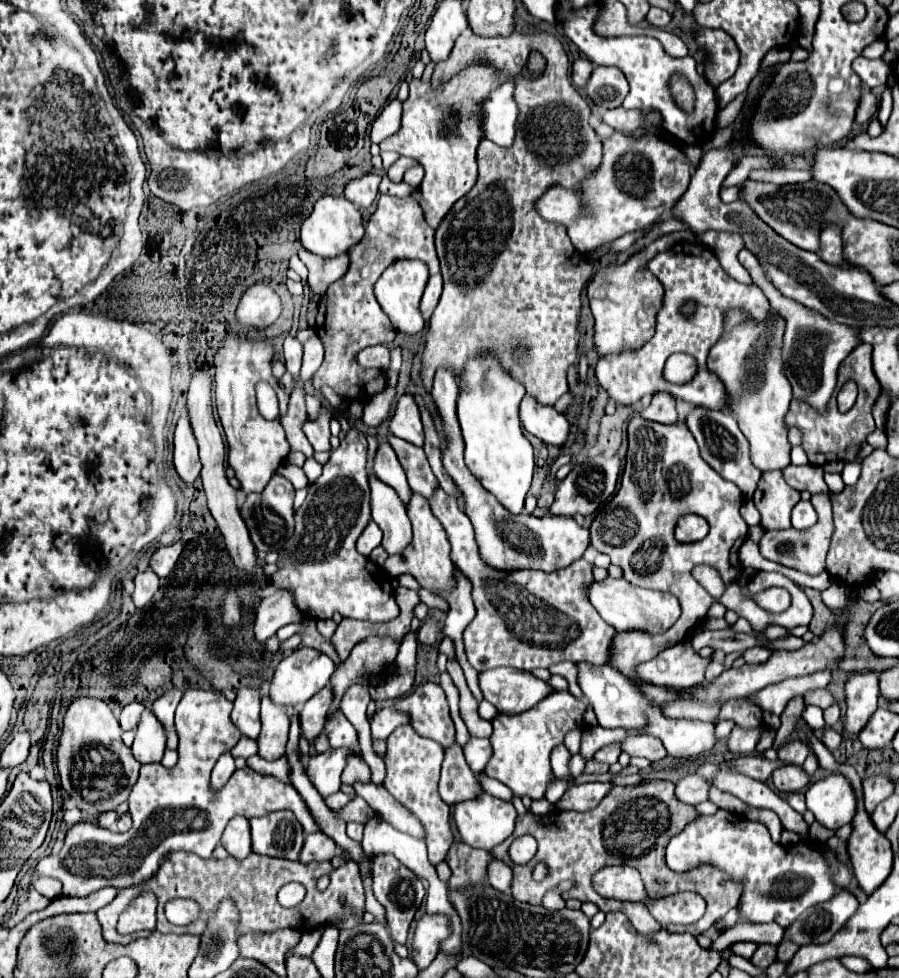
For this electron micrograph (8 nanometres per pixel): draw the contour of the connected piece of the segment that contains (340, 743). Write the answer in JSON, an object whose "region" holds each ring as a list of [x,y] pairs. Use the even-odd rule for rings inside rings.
{"region":[[[336,713],[334,717],[330,717],[330,719],[326,721],[324,729],[326,729],[328,739],[330,739],[330,745],[332,745],[334,749],[336,749],[336,747],[352,747],[352,751],[356,751],[356,755],[362,757],[356,729],[352,727],[352,723],[350,723],[342,713]]]}

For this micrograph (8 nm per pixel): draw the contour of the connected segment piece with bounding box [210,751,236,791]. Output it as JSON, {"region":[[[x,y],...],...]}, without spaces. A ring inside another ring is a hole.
{"region":[[[230,751],[222,753],[211,772],[210,783],[212,791],[221,789],[224,783],[228,781],[228,777],[232,775],[234,769],[236,769],[236,767],[234,767],[234,757],[230,755]]]}

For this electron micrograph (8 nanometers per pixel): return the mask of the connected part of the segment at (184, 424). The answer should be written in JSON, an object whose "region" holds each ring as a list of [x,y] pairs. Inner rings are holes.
{"region":[[[182,413],[182,417],[178,419],[174,431],[174,467],[186,485],[192,485],[202,469],[198,459],[198,443],[194,439],[186,413]]]}

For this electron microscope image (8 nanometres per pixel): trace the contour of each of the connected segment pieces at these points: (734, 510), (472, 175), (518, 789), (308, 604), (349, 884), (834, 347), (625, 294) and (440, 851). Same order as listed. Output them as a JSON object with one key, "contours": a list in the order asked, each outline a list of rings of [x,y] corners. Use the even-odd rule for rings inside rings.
{"contours":[[[[632,415],[628,423],[628,453],[620,489],[594,517],[590,525],[590,539],[600,553],[602,541],[610,543],[606,545],[606,555],[612,559],[612,565],[622,569],[622,577],[626,581],[636,587],[650,589],[654,575],[656,589],[652,591],[672,593],[680,601],[682,609],[686,605],[688,633],[690,629],[700,625],[700,621],[704,621],[710,605],[717,601],[692,577],[692,569],[702,563],[718,569],[724,583],[728,583],[726,591],[718,601],[728,610],[738,611],[740,617],[752,623],[752,629],[762,631],[770,623],[786,629],[796,625],[808,625],[812,619],[812,605],[808,597],[798,585],[794,585],[788,577],[780,573],[758,571],[750,579],[748,589],[752,595],[756,595],[770,587],[782,587],[794,597],[794,607],[788,607],[782,613],[770,613],[758,607],[752,597],[746,598],[743,595],[737,582],[740,573],[738,549],[746,541],[748,525],[740,517],[740,505],[740,489],[734,483],[722,479],[712,467],[708,467],[708,463],[700,457],[696,441],[684,421],[678,421],[674,425],[662,425],[642,419],[640,415]]],[[[472,65],[472,67],[464,69],[464,71],[462,71],[462,79],[460,79],[460,77],[454,77],[454,79],[450,79],[448,83],[444,83],[440,89],[432,89],[430,83],[424,83],[422,79],[412,79],[412,83],[410,83],[410,95],[408,95],[408,99],[404,101],[402,127],[400,127],[398,133],[394,133],[392,137],[388,137],[388,139],[384,139],[384,141],[380,143],[380,149],[382,149],[382,151],[396,151],[396,153],[400,153],[400,155],[404,155],[404,157],[410,157],[410,159],[418,161],[418,163],[424,167],[424,179],[422,179],[422,183],[420,183],[420,193],[422,193],[422,197],[420,197],[420,207],[422,207],[422,211],[424,211],[426,223],[428,223],[430,227],[434,227],[434,229],[440,225],[440,221],[442,221],[444,215],[452,209],[452,205],[454,205],[460,197],[464,197],[464,195],[474,187],[474,183],[476,183],[476,175],[478,175],[478,167],[476,167],[476,147],[478,147],[478,143],[482,141],[482,131],[480,131],[480,123],[478,123],[480,117],[476,115],[476,113],[480,113],[480,111],[474,111],[476,107],[472,107],[472,105],[480,105],[480,103],[488,97],[488,93],[490,93],[492,89],[500,87],[502,83],[504,83],[504,77],[502,77],[496,69],[492,71],[492,67],[480,67],[480,65]]],[[[552,691],[548,699],[536,703],[536,707],[518,713],[504,715],[498,713],[492,719],[494,733],[490,737],[492,757],[484,769],[488,777],[498,779],[506,787],[510,787],[516,795],[528,795],[530,799],[542,799],[546,785],[552,781],[550,769],[550,751],[564,741],[564,735],[572,729],[584,729],[584,713],[586,703],[574,703],[574,695],[570,691]]],[[[352,427],[340,447],[330,453],[322,475],[308,487],[302,507],[294,513],[296,531],[278,551],[278,571],[268,577],[268,583],[290,591],[300,613],[310,619],[330,619],[334,611],[342,617],[366,621],[398,617],[388,573],[356,551],[356,539],[370,523],[366,449],[366,437]]],[[[172,851],[168,853],[162,861],[160,867],[156,871],[156,875],[152,875],[152,879],[146,879],[146,883],[138,883],[136,887],[126,887],[124,891],[118,891],[116,899],[112,903],[108,903],[106,907],[102,907],[96,917],[102,925],[102,933],[104,939],[108,943],[120,943],[120,945],[128,945],[132,939],[136,937],[148,937],[148,931],[138,931],[132,935],[118,935],[116,931],[116,921],[118,915],[124,911],[124,907],[136,897],[140,895],[144,889],[152,889],[152,893],[158,897],[158,911],[156,911],[156,929],[160,933],[194,933],[200,935],[206,929],[206,921],[210,917],[210,913],[216,909],[216,905],[226,899],[232,897],[238,903],[238,909],[242,913],[240,917],[240,933],[248,933],[248,931],[276,931],[276,929],[284,929],[284,927],[292,927],[292,929],[300,929],[306,931],[310,927],[320,927],[326,925],[328,919],[332,915],[340,915],[342,917],[342,925],[340,929],[350,929],[354,927],[360,917],[352,917],[350,909],[362,909],[364,911],[364,889],[362,889],[362,879],[360,879],[360,869],[354,861],[346,861],[344,865],[340,865],[338,869],[332,869],[330,861],[324,863],[300,863],[300,861],[288,861],[288,859],[274,859],[274,857],[262,857],[256,853],[250,853],[246,859],[238,861],[234,857],[228,857],[226,861],[218,861],[218,859],[200,859],[194,853],[184,853],[184,851]],[[320,875],[330,875],[330,885],[326,891],[318,891],[316,889],[316,881]],[[290,881],[298,881],[306,887],[308,895],[304,897],[304,901],[292,909],[284,909],[278,901],[276,901],[276,893],[280,891],[282,885],[290,883]],[[340,895],[346,897],[348,907],[340,905]],[[170,899],[192,899],[200,905],[200,915],[196,921],[192,921],[190,925],[172,925],[166,917],[164,917],[164,905]]],[[[772,285],[760,287],[760,289],[768,297],[770,305],[774,309],[780,309],[780,313],[784,313],[784,319],[786,319],[782,359],[784,359],[784,375],[792,383],[794,399],[800,399],[800,401],[812,405],[816,411],[824,411],[832,397],[832,391],[836,387],[838,365],[860,343],[860,329],[832,323],[824,315],[820,315],[812,309],[806,309],[804,305],[776,293]]],[[[686,233],[662,235],[660,239],[644,247],[642,251],[628,257],[622,265],[608,265],[596,271],[596,275],[588,283],[588,299],[590,299],[592,315],[596,319],[594,343],[596,343],[598,355],[640,349],[654,335],[656,311],[662,301],[662,285],[646,269],[646,263],[652,257],[656,257],[660,251],[668,251],[672,245],[684,239],[686,239]]],[[[400,725],[396,727],[390,737],[386,739],[386,779],[384,787],[388,793],[402,803],[402,807],[408,807],[412,815],[418,817],[426,831],[426,845],[428,845],[428,859],[432,865],[438,865],[446,859],[448,849],[454,843],[454,833],[450,827],[450,805],[442,801],[438,795],[438,777],[440,777],[440,765],[444,759],[444,749],[440,743],[432,739],[420,737],[412,725]]]]}

